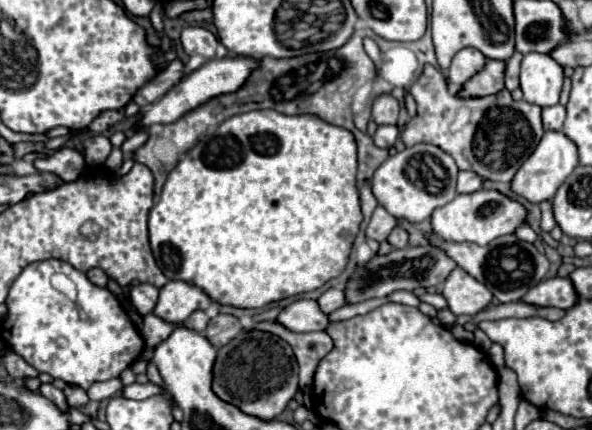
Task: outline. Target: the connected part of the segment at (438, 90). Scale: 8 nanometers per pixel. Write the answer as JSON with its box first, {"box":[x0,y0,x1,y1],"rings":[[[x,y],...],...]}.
{"box":[401,66,545,182],"rings":[[[425,66],[421,78],[411,86],[411,94],[417,102],[417,116],[409,124],[405,124],[405,128],[401,132],[405,146],[413,146],[417,142],[435,144],[455,158],[459,170],[473,170],[479,176],[483,176],[485,180],[511,182],[515,172],[519,170],[519,166],[529,158],[529,154],[539,144],[539,140],[545,132],[541,126],[541,108],[535,104],[529,104],[529,102],[515,102],[511,98],[509,90],[501,90],[499,94],[485,96],[485,98],[467,98],[467,100],[457,98],[449,92],[447,82],[443,78],[445,76],[437,68]]]}

